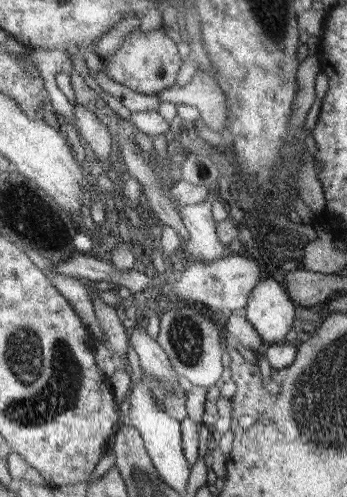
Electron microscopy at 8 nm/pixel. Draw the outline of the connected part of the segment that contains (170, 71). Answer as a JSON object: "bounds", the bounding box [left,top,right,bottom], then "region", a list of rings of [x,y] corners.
{"bounds":[102,27,182,95],"region":[[[136,27],[118,49],[103,58],[102,62],[104,75],[108,79],[141,95],[156,95],[157,92],[171,88],[182,63],[175,43],[164,35],[162,27],[147,33],[139,33]]]}

